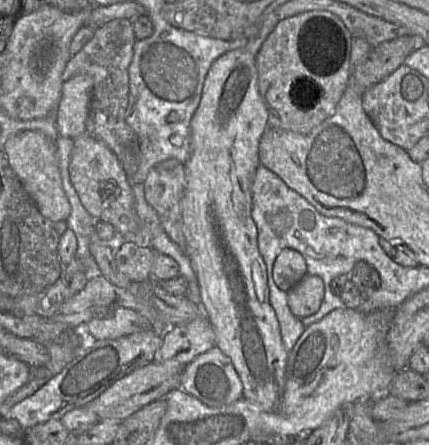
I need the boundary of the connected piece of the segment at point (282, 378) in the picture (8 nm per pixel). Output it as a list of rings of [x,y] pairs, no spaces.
[[[237,48],[226,52],[211,65],[204,81],[200,103],[190,122],[191,152],[189,159],[185,163],[186,189],[180,206],[183,233],[185,237],[185,252],[190,258],[191,267],[194,270],[198,280],[203,312],[210,321],[216,336],[215,346],[217,346],[226,356],[230,358],[243,385],[242,397],[259,407],[261,410],[271,412],[278,408],[278,405],[284,394],[289,353],[283,345],[279,322],[275,310],[269,302],[267,268],[258,249],[258,232],[257,227],[252,219],[251,187],[256,169],[260,165],[258,154],[259,142],[263,133],[268,127],[268,111],[258,90],[256,56],[249,53],[244,48]]]

